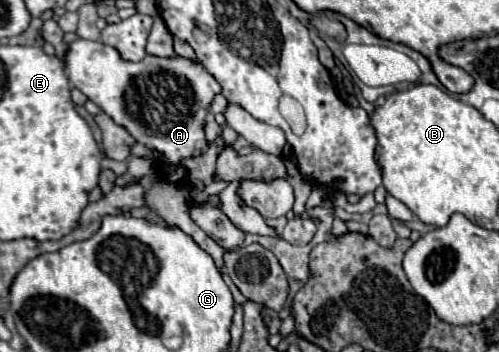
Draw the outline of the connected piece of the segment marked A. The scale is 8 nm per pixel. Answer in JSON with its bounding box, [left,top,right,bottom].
[65,39,221,185]

